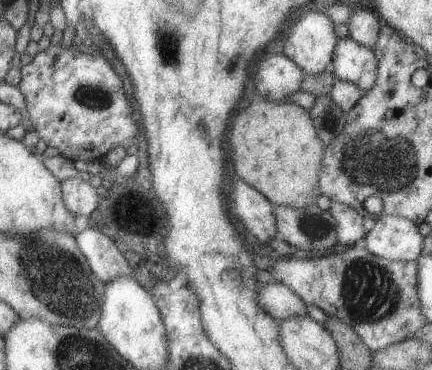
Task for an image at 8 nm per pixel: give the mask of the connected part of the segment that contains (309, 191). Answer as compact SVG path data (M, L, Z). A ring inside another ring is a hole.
M251 102L233 116L229 136L229 156L237 178L253 186L277 206L305 208L316 204L319 190L319 166L324 144L319 140L308 110L295 103Z

